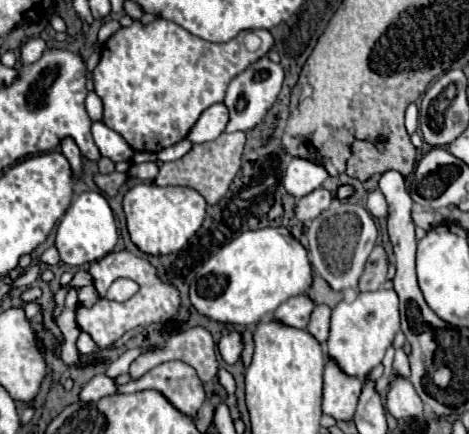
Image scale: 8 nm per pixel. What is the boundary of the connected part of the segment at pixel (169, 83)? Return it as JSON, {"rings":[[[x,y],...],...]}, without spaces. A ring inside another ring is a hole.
{"rings":[[[157,18],[151,24],[141,24],[139,20],[135,20],[129,28],[119,28],[115,36],[111,36],[103,44],[101,60],[93,70],[95,92],[101,96],[105,108],[103,124],[119,132],[127,140],[127,144],[137,152],[141,150],[159,152],[167,146],[177,144],[189,134],[189,130],[193,128],[203,110],[207,110],[211,104],[223,102],[229,82],[249,64],[257,62],[271,50],[273,46],[271,32],[259,30],[259,36],[263,40],[261,48],[257,52],[249,52],[243,46],[243,34],[235,36],[225,44],[209,44],[207,40],[201,40],[191,32],[187,32],[185,28],[177,26],[175,22],[163,18]]]}

